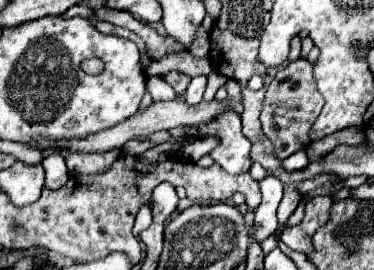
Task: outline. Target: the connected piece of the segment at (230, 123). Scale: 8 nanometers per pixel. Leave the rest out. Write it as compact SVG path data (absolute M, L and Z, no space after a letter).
M234 111L222 113L218 119L214 119L212 123L202 123L194 129L190 129L188 133L184 133L186 137L204 137L218 133L220 143L218 147L210 153L212 159L226 169L228 173L244 173L250 169L250 141L244 137L242 133L242 123L240 123L240 115Z

